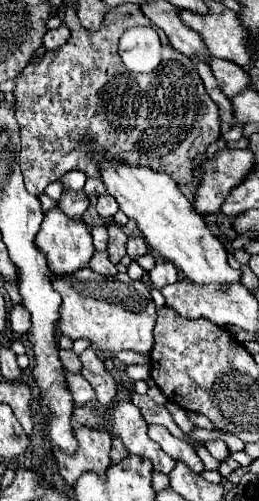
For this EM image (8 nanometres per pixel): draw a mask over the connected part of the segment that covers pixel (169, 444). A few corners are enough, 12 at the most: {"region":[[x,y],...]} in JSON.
{"region":[[149,426],[149,436],[195,474],[203,470],[193,446],[175,438],[165,426]]}

